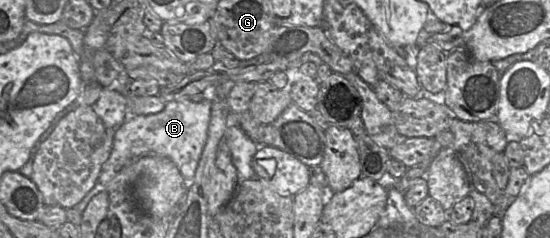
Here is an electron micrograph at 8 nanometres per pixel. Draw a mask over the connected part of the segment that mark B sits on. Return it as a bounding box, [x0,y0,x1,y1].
[75,98,212,213]

